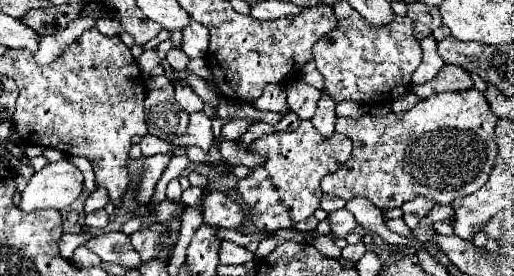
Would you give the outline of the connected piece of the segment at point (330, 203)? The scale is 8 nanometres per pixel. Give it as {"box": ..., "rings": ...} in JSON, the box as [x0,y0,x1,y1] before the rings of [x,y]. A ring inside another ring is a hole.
{"box":[320,193,346,213],"rings":[[[324,193],[322,199],[320,199],[320,209],[324,209],[326,213],[332,213],[332,211],[336,211],[336,209],[342,209],[344,205],[346,205],[344,199],[338,199],[338,197],[328,195],[328,193]]]}

